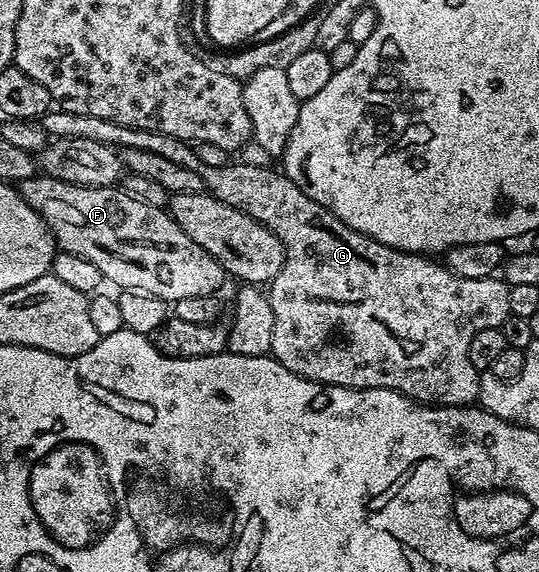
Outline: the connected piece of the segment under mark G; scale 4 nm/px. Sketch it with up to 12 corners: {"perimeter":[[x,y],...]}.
{"perimeter":[[63,111],[53,138],[154,151],[284,245],[271,356],[468,407],[510,286],[354,231],[283,172]]}

